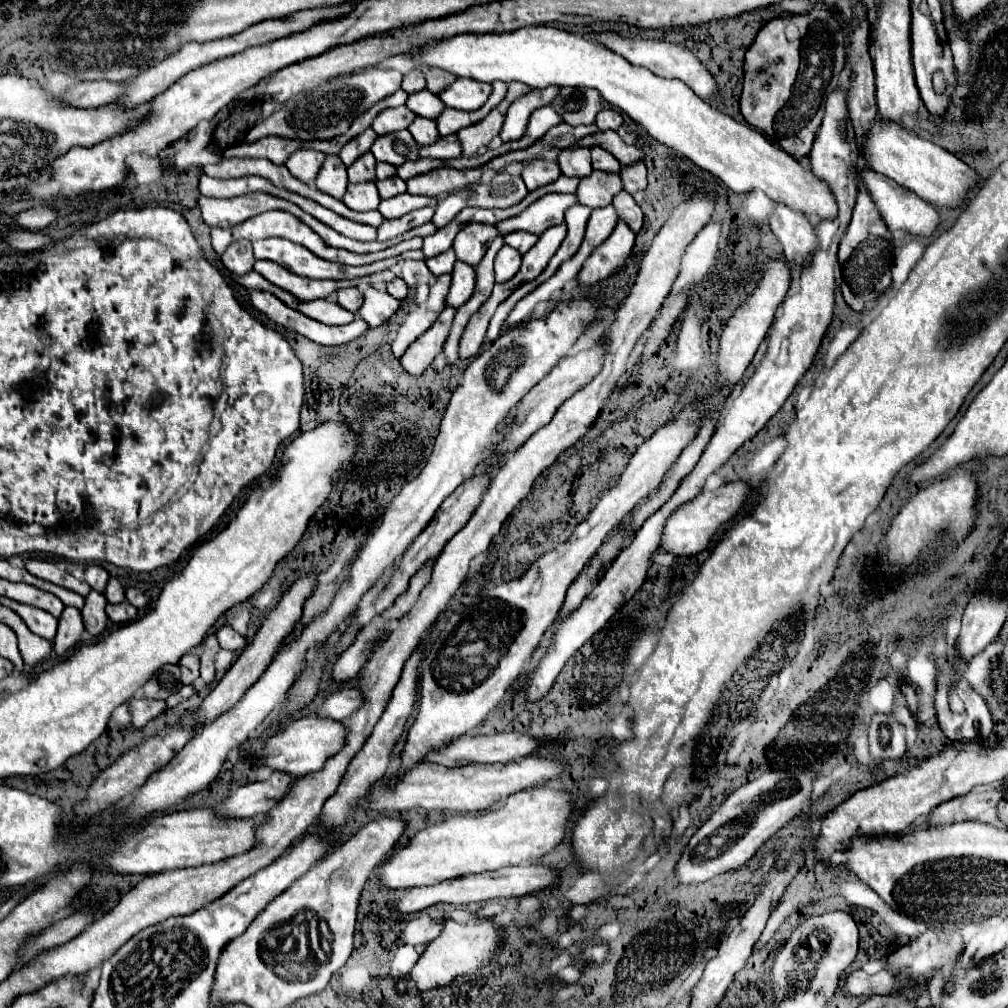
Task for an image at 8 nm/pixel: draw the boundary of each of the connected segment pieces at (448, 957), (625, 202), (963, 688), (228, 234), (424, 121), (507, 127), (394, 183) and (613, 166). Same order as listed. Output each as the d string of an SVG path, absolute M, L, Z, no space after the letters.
M486 918L484 922L474 924L474 926L464 926L454 920L446 920L442 934L428 944L428 948L424 950L424 954L420 956L420 960L416 962L412 972L404 980L400 980L396 984L396 988L398 988L398 992L406 992L412 986L416 986L420 992L426 992L426 990L432 990L438 986L446 986L452 980L456 980L458 976L472 974L472 970L484 962L484 954L494 958L494 954L498 952L500 940L502 938L500 938L492 918Z
M620 190L620 192L614 196L612 206L616 208L618 218L620 218L622 222L626 222L634 234L638 234L638 232L642 230L644 214L642 214L640 206L634 202L634 198L632 198L626 190Z
M958 660L954 668L938 674L938 692L936 692L936 714L942 730L952 742L984 742L992 732L992 716L984 698L974 692L962 678L966 666Z
M270 210L270 212L264 212L264 214L258 214L242 224L236 224L236 226L230 226L230 228L212 228L212 246L218 254L222 254L230 242L234 240L240 240L240 238L246 238L250 242L254 240L260 240L260 238L270 238L270 236L278 236L278 238L286 238L286 240L292 240L296 244L302 244L306 248L310 248L310 252L314 252L316 256L322 256L324 260L342 260L342 264L370 264L370 262L376 262L376 260L382 260L382 258L390 258L390 256L398 256L406 250L418 250L422 248L422 238L410 238L406 242L400 242L392 248L386 248L382 252L374 252L374 254L354 254L354 252L348 252L348 250L342 250L342 248L330 248L328 244L324 244L324 240L312 230L308 228L302 220L298 220L294 214L290 212L282 212L282 210Z
M420 116L414 118L414 122L408 126L408 130L420 146L434 144L434 140L438 140L438 136L440 136L436 130L436 122L430 118L420 118Z
M548 86L548 88L542 88L542 90L530 90L528 94L520 96L518 100L514 100L510 104L510 108L508 108L508 116L504 120L500 138L504 142L518 140L526 132L526 124L528 124L530 114L536 108L548 106L552 102L552 98L558 94L558 90L560 90L558 86Z
M390 176L386 180L378 180L376 186L378 186L380 198L392 198L396 194L406 192L406 182L402 178L398 178L398 176Z
M592 146L590 150L592 150L594 170L604 170L604 172L612 172L612 174L620 172L620 162L610 152L606 152L604 148L598 148L598 146Z

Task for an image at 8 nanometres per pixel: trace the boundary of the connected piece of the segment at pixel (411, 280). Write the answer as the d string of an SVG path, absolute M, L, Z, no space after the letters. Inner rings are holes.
M404 260L402 270L400 270L400 278L412 288L416 284L430 282L432 274L430 274L430 270L428 270L424 260Z

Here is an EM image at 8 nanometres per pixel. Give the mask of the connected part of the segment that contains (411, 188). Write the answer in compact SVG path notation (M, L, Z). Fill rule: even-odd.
M436 168L432 172L426 172L422 176L414 176L408 180L408 192L410 194L422 194L422 196L446 196L452 190L460 190L466 186L472 186L480 180L482 168L472 170L456 170L456 168Z

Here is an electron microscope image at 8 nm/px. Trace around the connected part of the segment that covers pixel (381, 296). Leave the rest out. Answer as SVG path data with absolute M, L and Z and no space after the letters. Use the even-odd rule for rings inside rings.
M368 288L364 292L364 304L360 306L358 314L362 320L368 322L368 326L380 326L398 310L398 306L400 306L400 302L396 298L392 298L388 292Z

